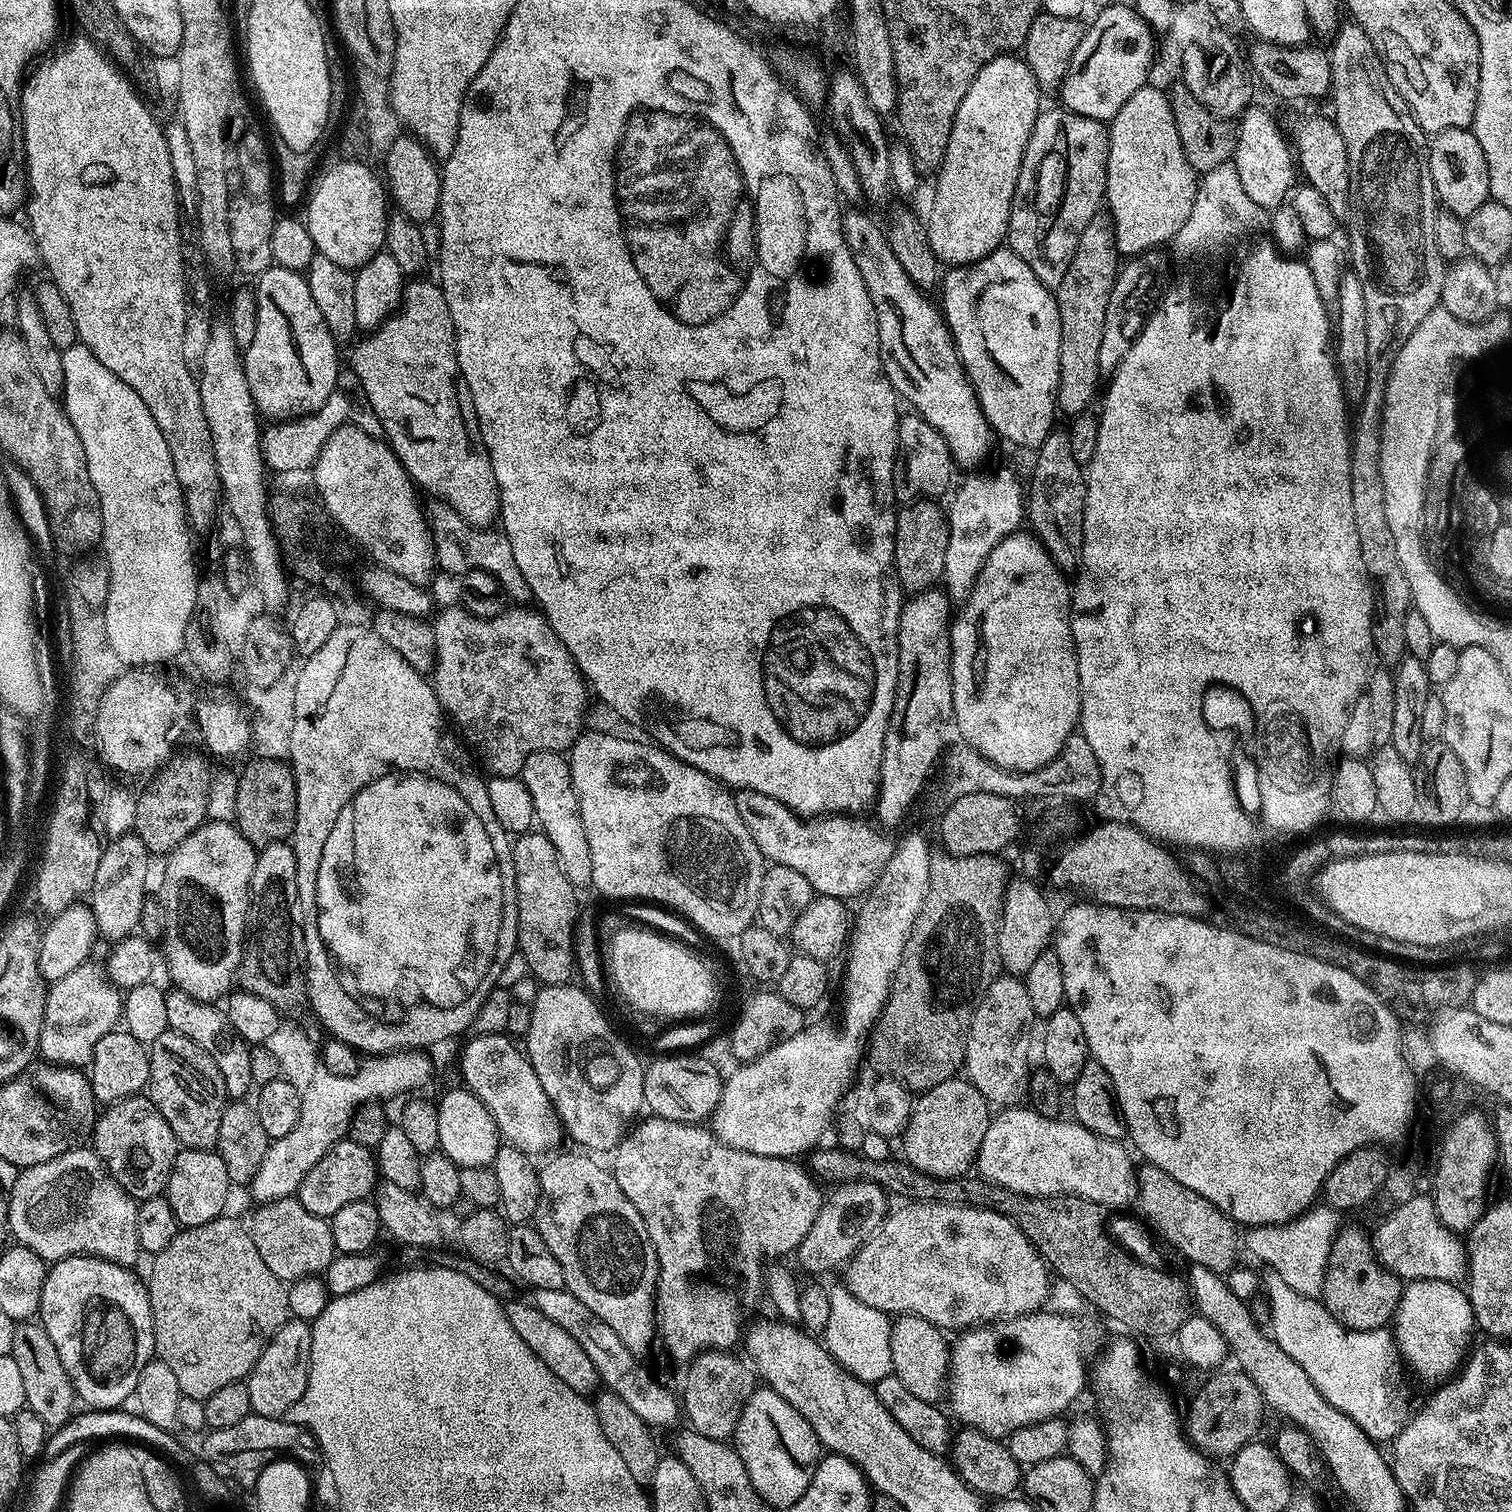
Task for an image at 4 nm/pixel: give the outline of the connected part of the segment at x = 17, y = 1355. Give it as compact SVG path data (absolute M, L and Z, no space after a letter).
M20 1322L15 1325L13 1332L11 1355L14 1362L18 1362L18 1370L22 1373L26 1405L30 1411L38 1414L38 1418L42 1418L49 1429L55 1430L74 1415L74 1406L78 1404L76 1387L66 1374L66 1366L62 1366L62 1358L58 1358L58 1350L54 1350L54 1342L50 1342L43 1326L36 1322Z

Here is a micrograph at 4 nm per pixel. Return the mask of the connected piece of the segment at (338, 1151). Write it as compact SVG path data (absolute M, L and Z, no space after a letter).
M345 1138L314 1162L314 1170L302 1178L298 1199L306 1210L310 1210L310 1214L330 1218L338 1214L342 1206L350 1206L350 1202L369 1199L377 1187L378 1169L373 1149Z

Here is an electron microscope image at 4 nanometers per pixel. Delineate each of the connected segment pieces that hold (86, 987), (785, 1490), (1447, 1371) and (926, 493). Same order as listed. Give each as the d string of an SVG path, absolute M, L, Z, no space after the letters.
M86 962L78 966L78 970L70 970L66 978L51 981L47 989L38 1049L39 1055L47 1063L75 1070L91 1065L98 1038L113 1031L121 1023L121 989L108 976L108 969L103 963L92 963Z
M767 1386L757 1387L748 1400L735 1431L734 1447L758 1494L776 1510L787 1510L806 1494L806 1486L810 1486L814 1470L822 1459L822 1445L810 1422L802 1418L786 1398Z
M1413 1280L1403 1289L1394 1317L1395 1328L1399 1351L1408 1355L1409 1362L1422 1375L1448 1378L1465 1363L1476 1320L1463 1287L1451 1280Z
M919 414L901 415L898 430L898 438L896 439L896 447L898 449L898 475L896 477L896 499L901 505L908 506L913 502L932 502L940 496L948 487L951 489L952 475L958 471L958 465L952 458L952 451L946 442L946 438L934 426L930 426L930 422L926 422L924 417Z

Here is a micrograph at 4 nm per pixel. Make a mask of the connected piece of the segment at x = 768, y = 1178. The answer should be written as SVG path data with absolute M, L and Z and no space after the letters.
M654 1115L647 1119L641 1119L616 1145L610 1171L622 1186L622 1194L642 1214L656 1251L660 1267L654 1319L658 1340L674 1359L692 1362L699 1353L734 1349L760 1295L765 1295L764 1267L779 1256L793 1255L814 1226L822 1203L821 1185L795 1159L731 1148L704 1126L679 1124Z

